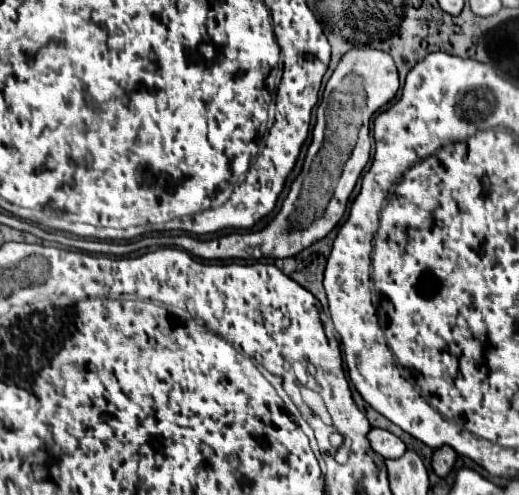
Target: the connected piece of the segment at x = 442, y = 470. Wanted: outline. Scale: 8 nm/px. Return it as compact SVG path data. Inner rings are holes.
M443 446L443 448L435 450L431 466L433 466L433 470L435 470L435 474L437 474L437 476L445 478L445 476L453 470L455 460L457 460L457 452L455 452L451 446Z

